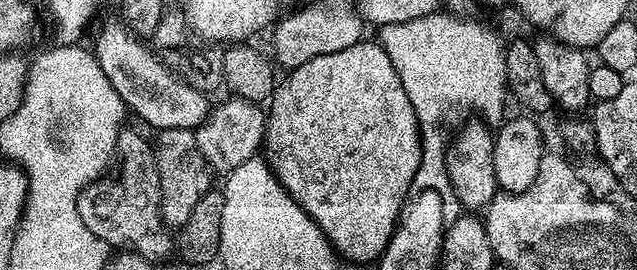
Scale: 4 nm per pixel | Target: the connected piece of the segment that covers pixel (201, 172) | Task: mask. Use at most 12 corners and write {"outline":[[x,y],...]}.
{"outline":[[193,129],[153,140],[161,219],[177,231],[213,188]]}

